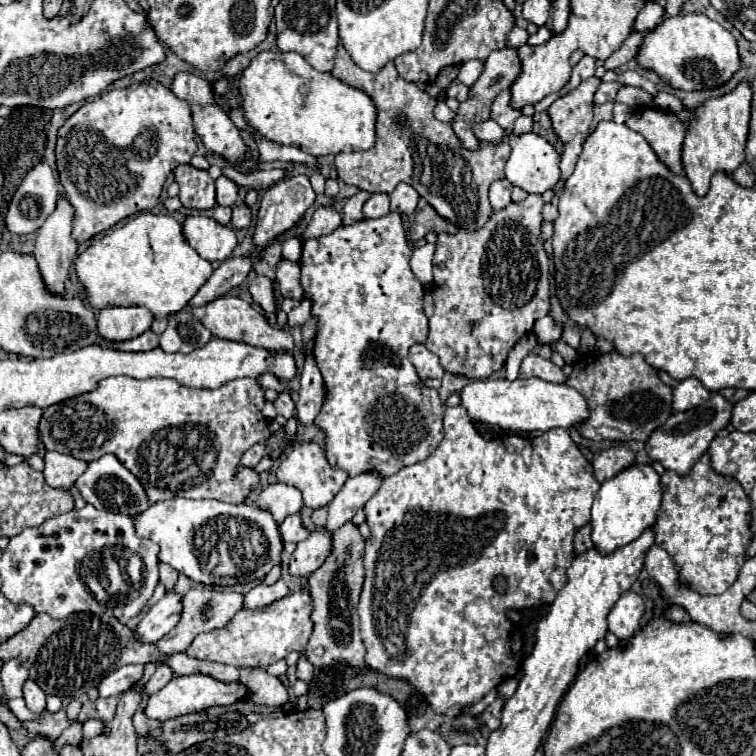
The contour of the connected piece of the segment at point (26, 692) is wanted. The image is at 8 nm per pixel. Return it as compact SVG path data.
M27 681L25 683L25 687L23 687L23 697L25 697L25 703L27 703L27 707L31 709L31 711L35 711L35 713L41 713L41 711L45 711L45 693L43 693L43 689L35 683L35 681Z

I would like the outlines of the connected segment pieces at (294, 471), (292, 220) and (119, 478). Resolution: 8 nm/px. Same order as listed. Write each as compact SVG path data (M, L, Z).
M313 441L293 445L293 449L283 457L283 461L277 469L277 481L297 487L303 493L303 503L313 509L329 505L333 501L333 497L341 491L345 479L347 479L347 473L329 465L329 461L325 457L325 449Z
M295 175L295 177L287 177L279 183L275 183L271 189L265 191L263 199L261 199L261 207L257 213L257 225L255 225L255 233L253 233L253 243L257 249L265 249L267 245L271 245L271 241L279 235L283 235L285 231L293 229L295 223L303 217L303 213L313 205L315 201L315 191L309 183L307 175Z
M103 455L91 461L75 485L79 493L83 495L83 499L97 509L109 509L113 513L123 513L123 515L133 517L133 513L141 513L141 509L149 507L145 489L141 489L141 483L137 481L137 477L133 477L133 473L129 473L121 465L121 461L117 461L117 457L113 455Z

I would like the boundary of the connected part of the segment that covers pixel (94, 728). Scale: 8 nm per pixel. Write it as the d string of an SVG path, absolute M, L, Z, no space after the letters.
M89 719L89 721L85 721L83 737L85 737L85 739L95 737L95 735L101 731L101 727L103 727L103 725L105 725L105 721L103 721L103 719Z

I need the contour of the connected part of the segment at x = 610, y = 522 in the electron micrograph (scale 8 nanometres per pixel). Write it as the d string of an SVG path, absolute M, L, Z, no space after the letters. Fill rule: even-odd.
M635 463L617 475L601 481L601 489L593 501L593 543L601 553L611 553L629 541L635 541L647 527L655 523L661 505L661 477L649 463Z

